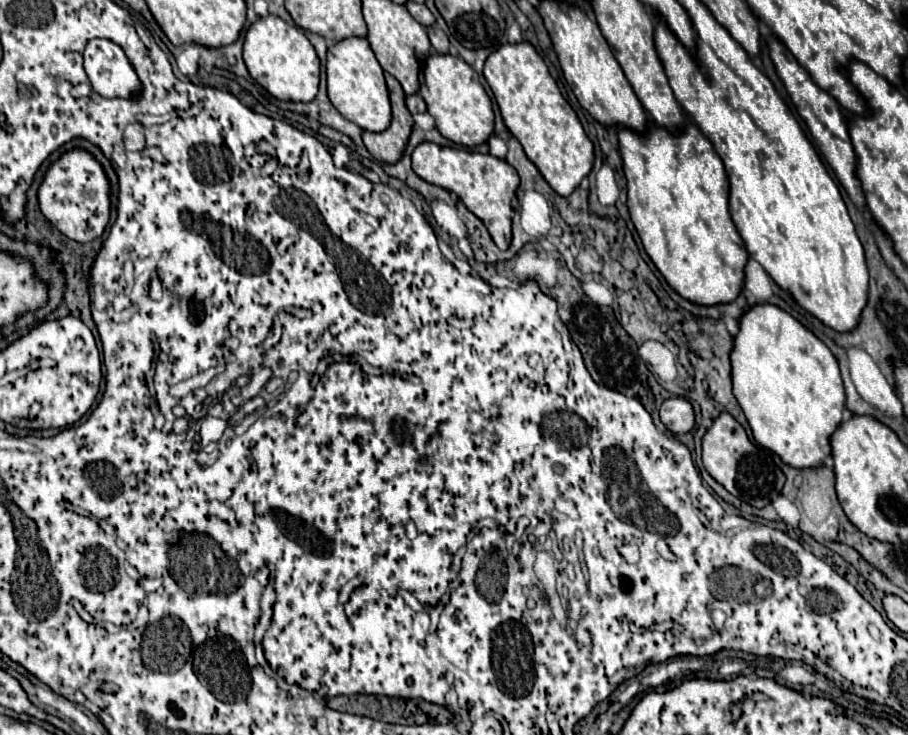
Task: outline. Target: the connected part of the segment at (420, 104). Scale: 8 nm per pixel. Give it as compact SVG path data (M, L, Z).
M413 94L413 96L407 96L407 108L411 110L411 114L417 114L417 112L427 112L427 106L425 106L425 100L419 96L419 94Z

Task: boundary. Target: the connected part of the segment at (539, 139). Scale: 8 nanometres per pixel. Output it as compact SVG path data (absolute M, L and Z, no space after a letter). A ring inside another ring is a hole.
M529 42L503 44L489 54L483 74L495 94L505 126L521 142L527 158L559 196L569 196L593 168L593 144L575 110L561 96L543 58Z

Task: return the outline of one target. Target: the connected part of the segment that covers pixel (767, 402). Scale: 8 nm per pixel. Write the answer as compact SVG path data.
M753 304L739 318L739 332L731 348L731 380L733 394L751 426L753 438L763 448L775 452L793 468L811 468L823 464L831 456L829 436L843 420L845 390L839 366L831 350L799 320L775 304Z

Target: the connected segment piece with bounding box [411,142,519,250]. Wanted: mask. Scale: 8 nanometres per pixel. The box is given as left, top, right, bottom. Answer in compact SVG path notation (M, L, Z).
M423 142L413 150L413 170L429 184L441 186L449 192L455 192L459 200L487 226L493 242L499 250L507 250L511 244L511 218L513 208L511 200L515 198L519 176L513 166L505 160L499 160L491 154L479 154L469 150L443 148L431 142Z

